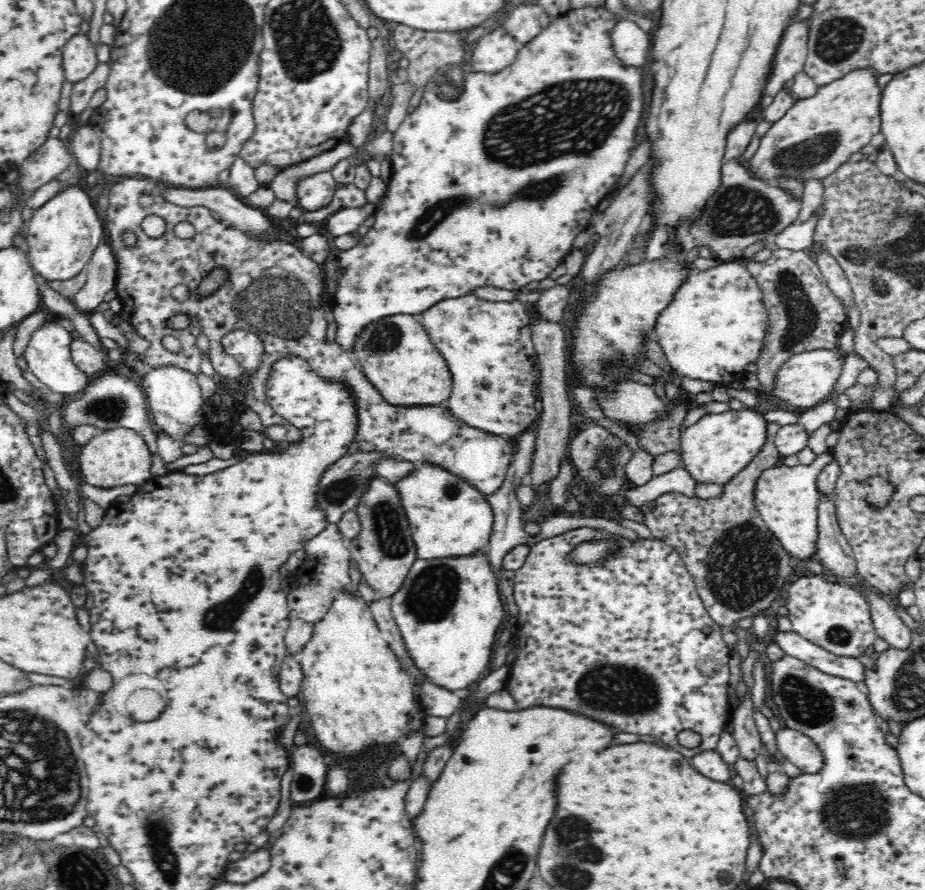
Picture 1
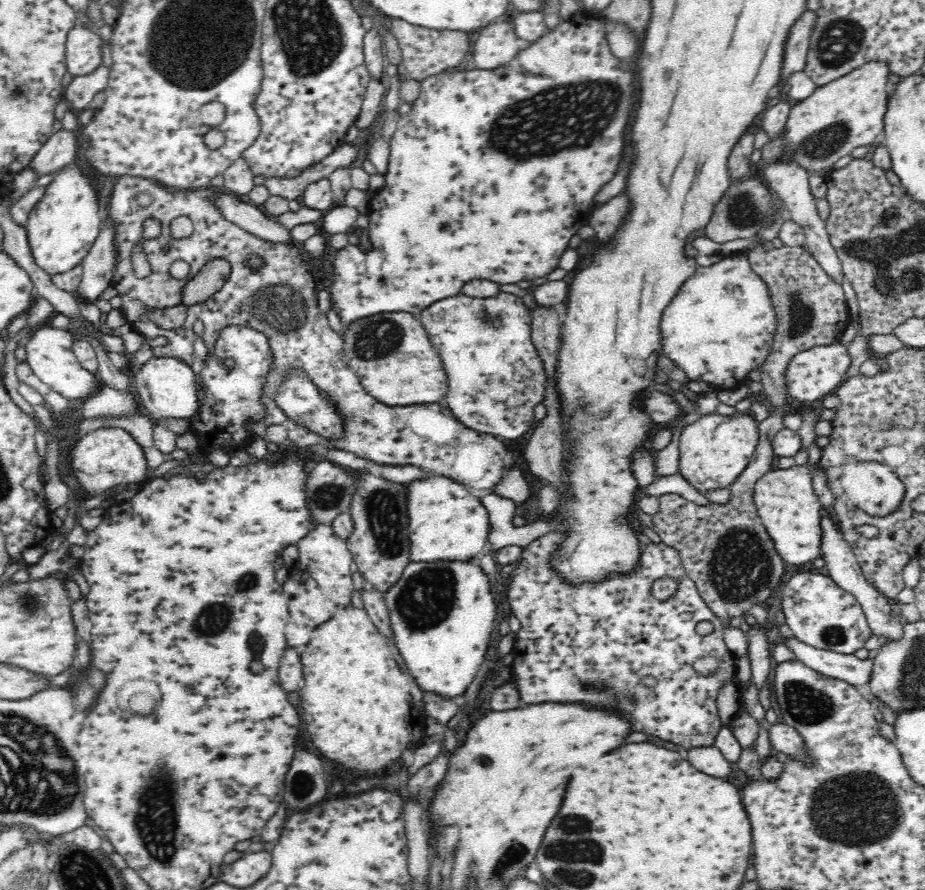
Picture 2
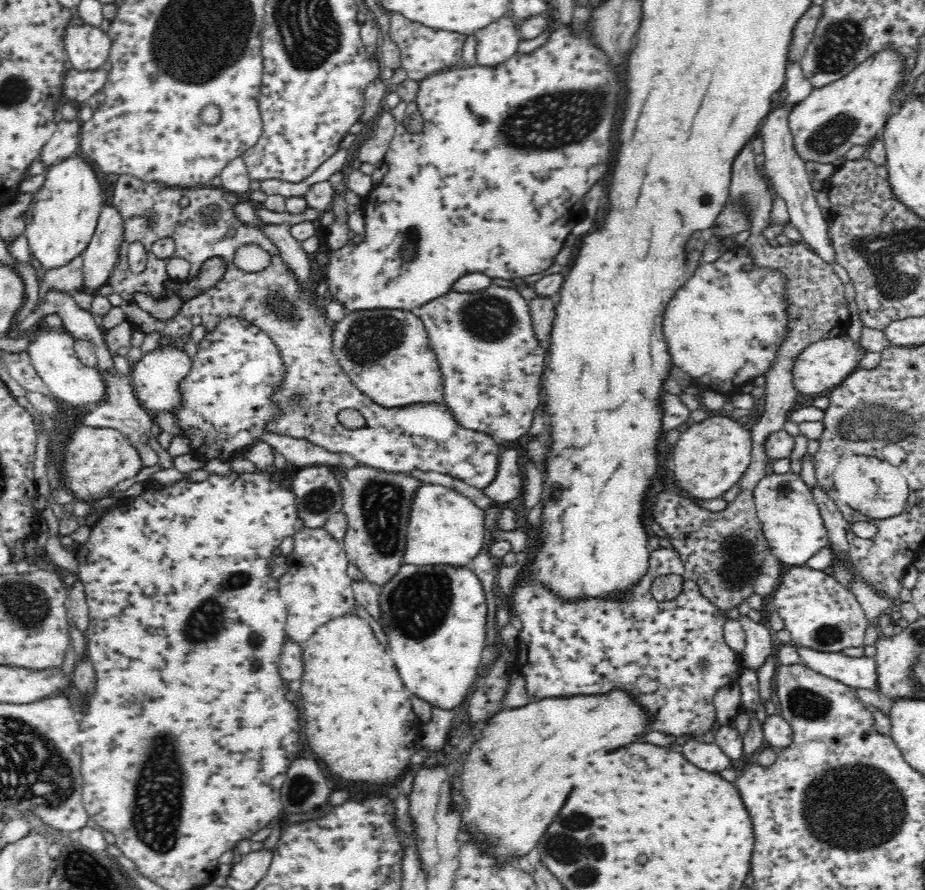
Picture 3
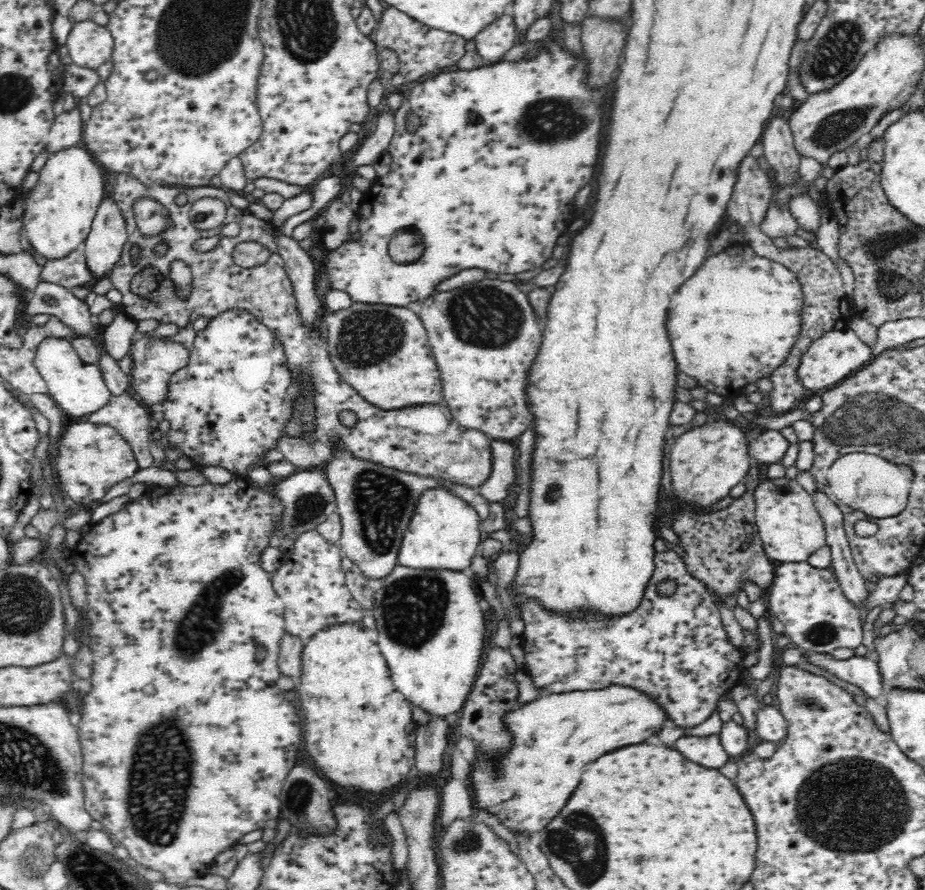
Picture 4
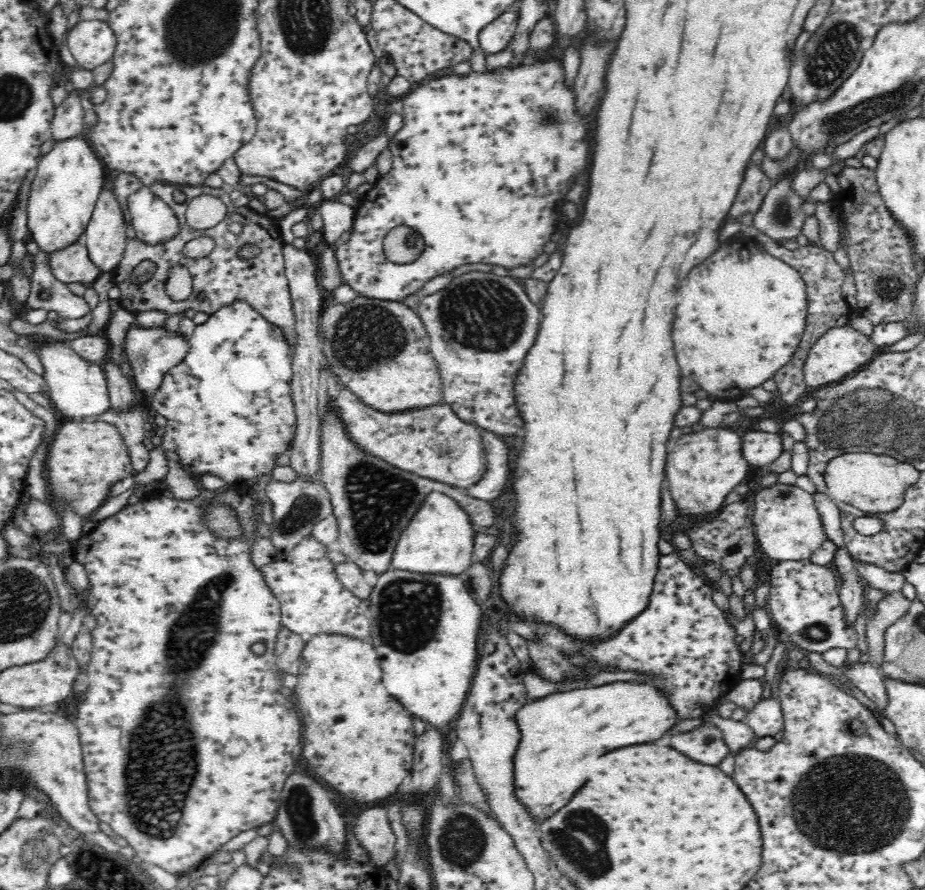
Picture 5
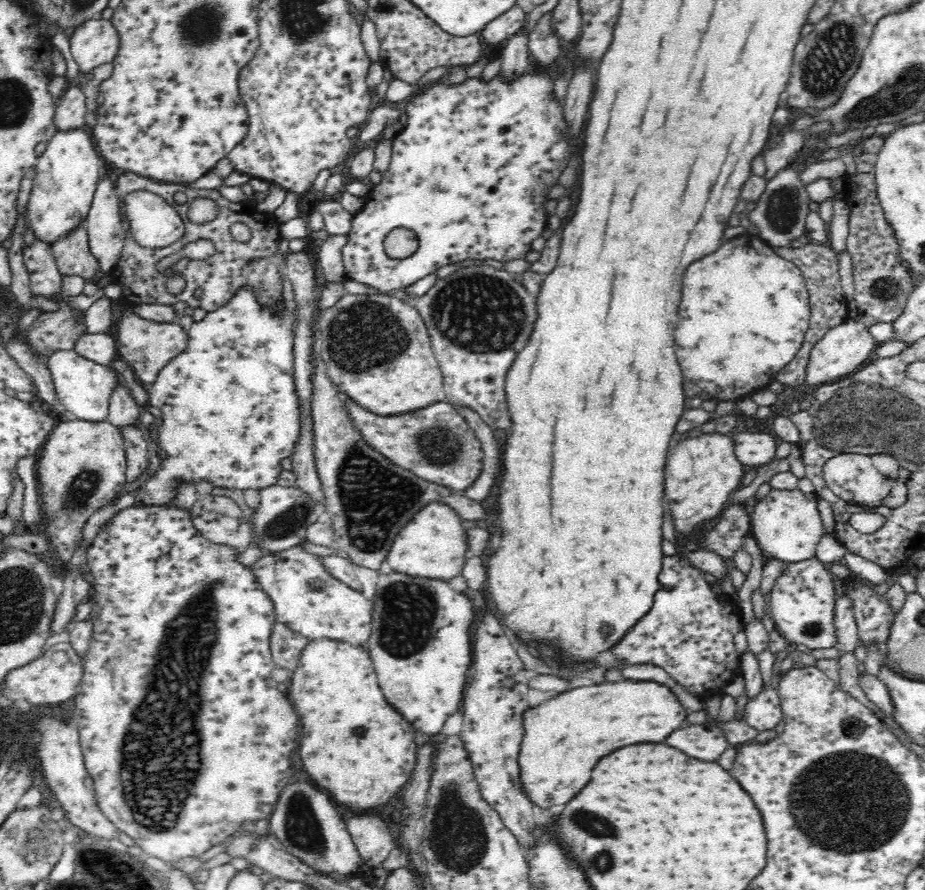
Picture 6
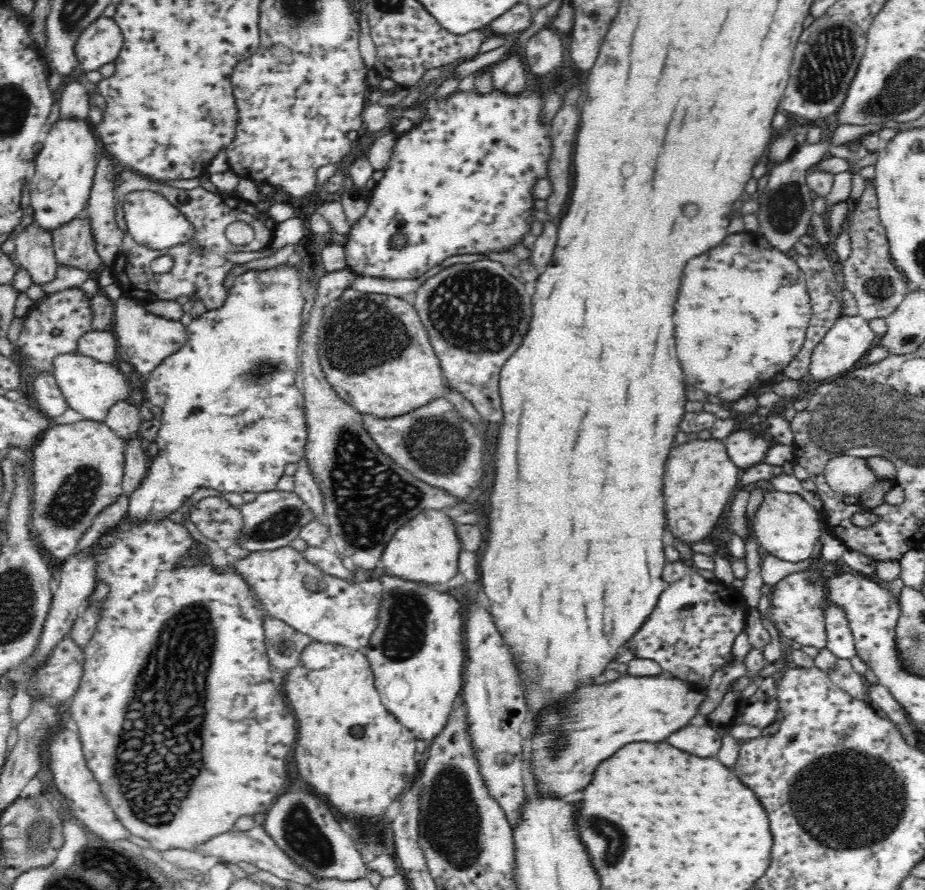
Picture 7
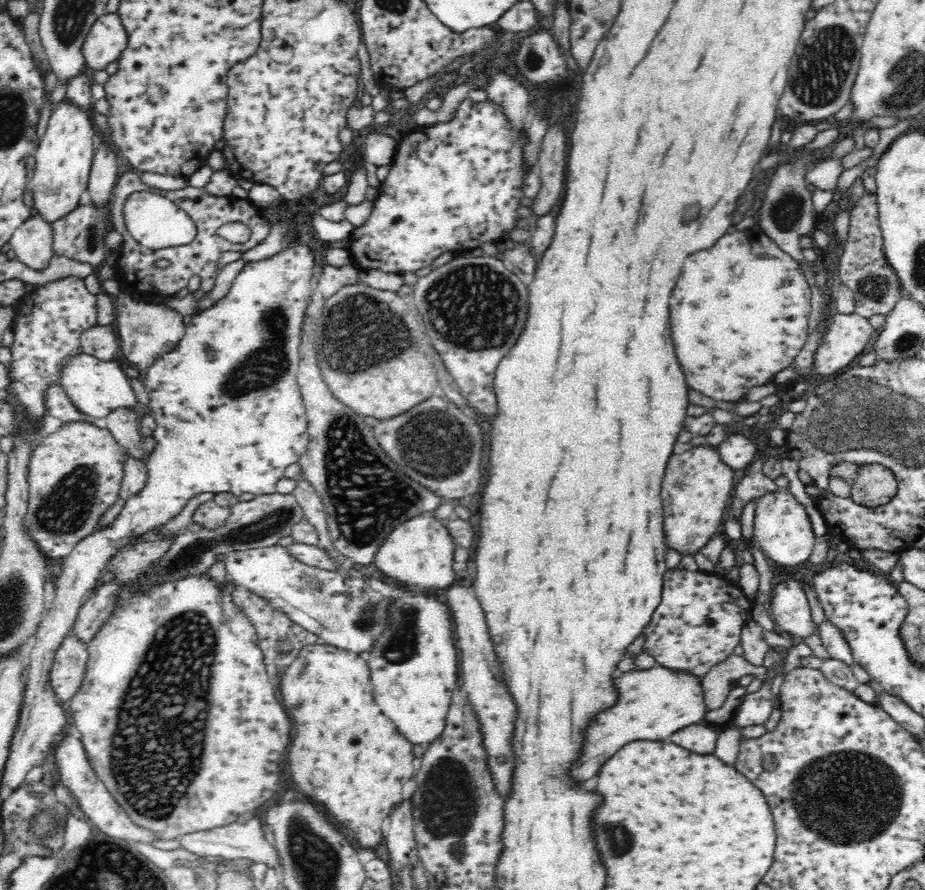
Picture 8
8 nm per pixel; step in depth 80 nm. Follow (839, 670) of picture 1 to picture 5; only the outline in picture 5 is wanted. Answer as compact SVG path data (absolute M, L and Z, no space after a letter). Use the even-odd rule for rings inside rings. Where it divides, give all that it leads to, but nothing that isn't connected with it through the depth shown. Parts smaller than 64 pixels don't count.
M858 662L846 671L842 669L842 666L839 669L856 688L864 692L864 696L868 700L872 700L878 708L885 710L888 706L888 695L883 679L884 674L880 671L880 668L873 666L870 662L866 664Z

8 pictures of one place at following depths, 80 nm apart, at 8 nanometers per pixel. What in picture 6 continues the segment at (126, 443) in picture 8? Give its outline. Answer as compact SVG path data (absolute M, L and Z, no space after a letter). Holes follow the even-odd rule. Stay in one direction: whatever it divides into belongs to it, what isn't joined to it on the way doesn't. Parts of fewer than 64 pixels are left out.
M121 383L110 398L106 421L122 431L139 421L140 410L140 404L135 401L124 383Z

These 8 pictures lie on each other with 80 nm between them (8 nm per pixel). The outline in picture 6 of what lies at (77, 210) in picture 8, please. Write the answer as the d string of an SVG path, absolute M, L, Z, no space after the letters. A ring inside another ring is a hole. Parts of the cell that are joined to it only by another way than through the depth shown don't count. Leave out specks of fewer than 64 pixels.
M81 224L60 235L51 245L60 274L78 274L90 280L101 270L89 247L88 231Z

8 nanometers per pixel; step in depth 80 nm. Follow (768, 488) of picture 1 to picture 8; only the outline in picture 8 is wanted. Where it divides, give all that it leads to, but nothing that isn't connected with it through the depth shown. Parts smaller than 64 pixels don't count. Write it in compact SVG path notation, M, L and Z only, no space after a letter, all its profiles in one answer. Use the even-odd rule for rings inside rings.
M787 489L764 494L755 501L752 545L757 546L765 557L780 566L800 566L808 562L815 547L816 536L804 505Z

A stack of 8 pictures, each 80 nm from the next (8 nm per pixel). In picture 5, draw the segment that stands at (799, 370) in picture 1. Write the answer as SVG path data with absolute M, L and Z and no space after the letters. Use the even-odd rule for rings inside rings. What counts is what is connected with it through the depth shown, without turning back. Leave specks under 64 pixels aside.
M845 322L831 328L822 338L816 340L813 348L810 348L804 364L804 380L808 386L815 388L836 383L837 380L844 379L845 376L863 368L874 358L874 354L876 346L872 344L871 337Z

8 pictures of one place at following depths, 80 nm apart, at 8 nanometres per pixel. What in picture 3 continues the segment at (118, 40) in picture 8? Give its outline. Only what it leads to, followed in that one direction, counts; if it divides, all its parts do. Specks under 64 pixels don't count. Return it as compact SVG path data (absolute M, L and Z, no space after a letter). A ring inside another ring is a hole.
M74 22L65 32L65 52L77 70L96 70L109 59L112 40L98 25Z

